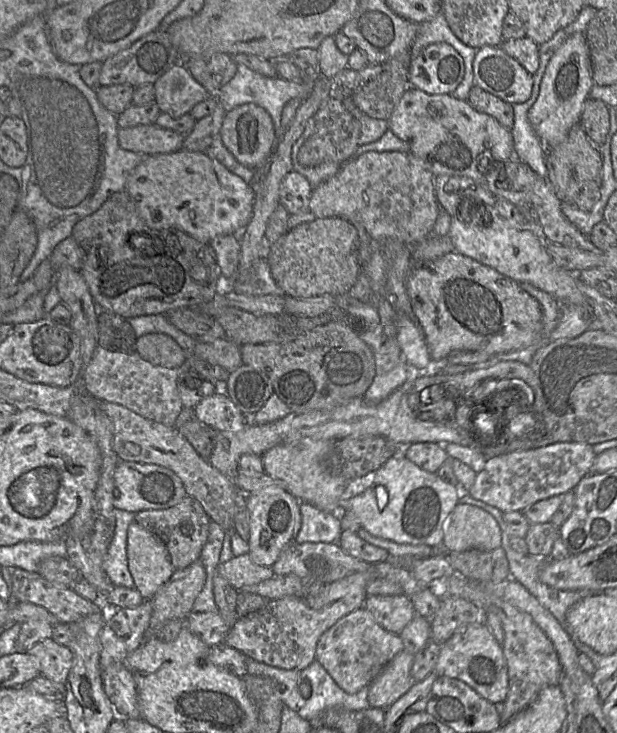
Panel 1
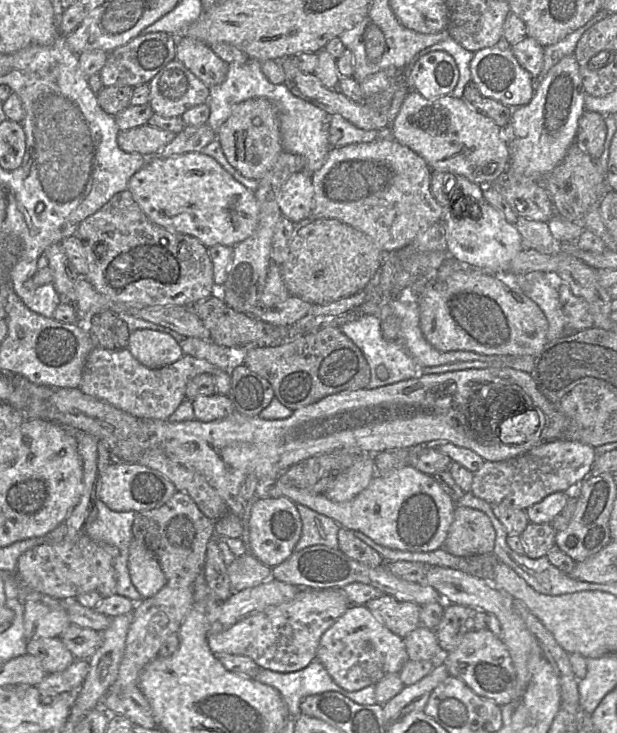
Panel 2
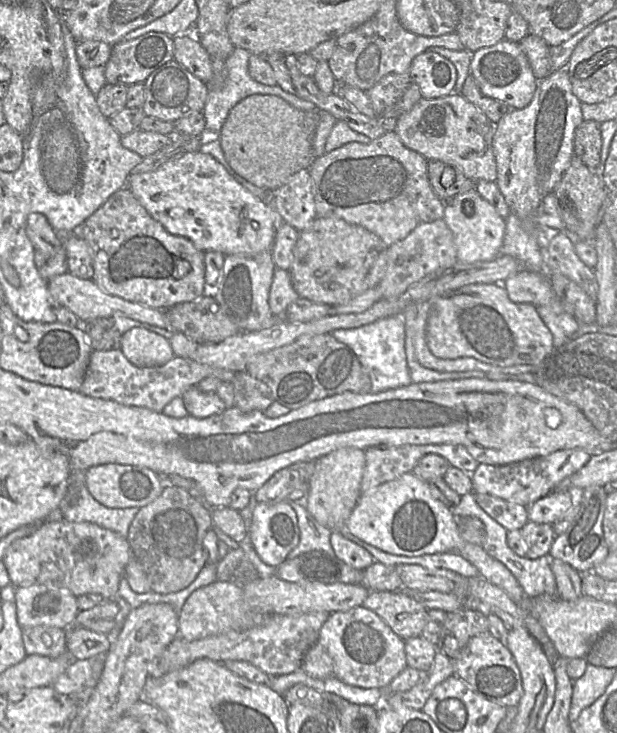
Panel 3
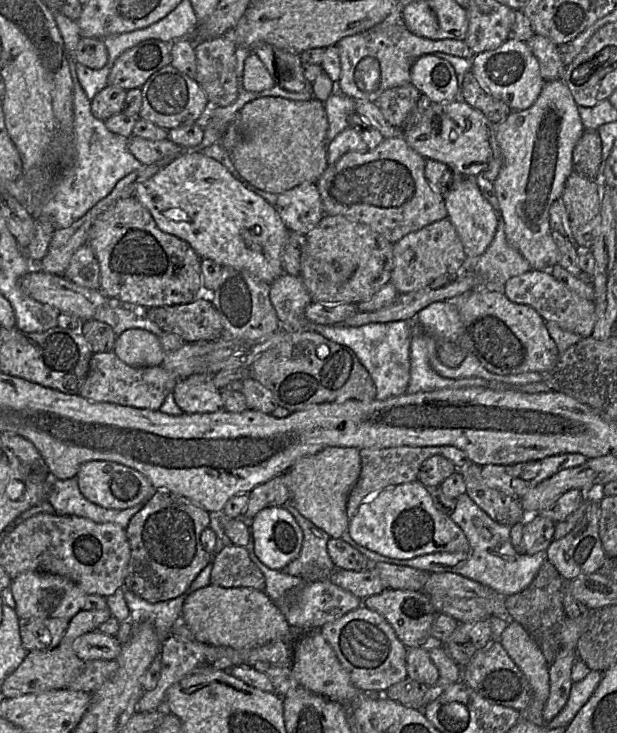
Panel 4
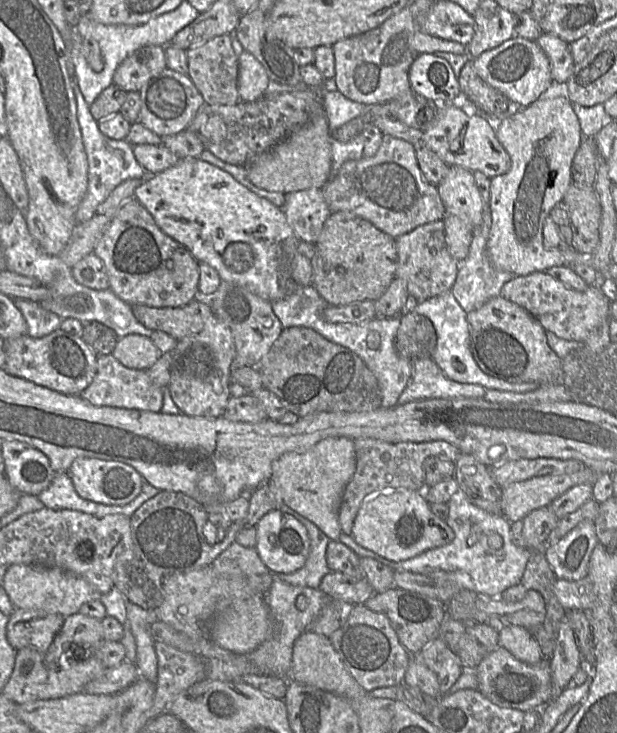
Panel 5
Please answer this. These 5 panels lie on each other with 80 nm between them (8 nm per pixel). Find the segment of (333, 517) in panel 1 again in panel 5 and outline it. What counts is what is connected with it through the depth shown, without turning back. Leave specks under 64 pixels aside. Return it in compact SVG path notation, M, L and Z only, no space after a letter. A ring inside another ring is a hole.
M279 503L275 508L290 514L306 529L310 549L305 564L291 573L278 574L279 578L291 585L318 588L323 577L330 572L326 561L326 548L330 539L312 522L299 515L289 506Z

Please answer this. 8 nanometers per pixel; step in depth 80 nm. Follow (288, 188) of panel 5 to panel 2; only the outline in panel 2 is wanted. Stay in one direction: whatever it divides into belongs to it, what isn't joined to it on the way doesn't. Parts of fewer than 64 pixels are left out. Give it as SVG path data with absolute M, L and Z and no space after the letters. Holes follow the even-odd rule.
M262 97L238 103L218 130L217 139L228 162L242 176L255 181L260 180L283 151L277 105Z

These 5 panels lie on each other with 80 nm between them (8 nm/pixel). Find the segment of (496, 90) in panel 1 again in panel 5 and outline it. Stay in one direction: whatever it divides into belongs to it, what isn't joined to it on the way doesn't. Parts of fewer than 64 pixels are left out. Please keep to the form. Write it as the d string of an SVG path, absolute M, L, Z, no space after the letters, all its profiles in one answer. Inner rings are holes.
M511 38L498 47L483 52L480 56L474 58L473 61L474 69L478 76L488 85L501 91L516 107L531 105L540 98L552 84L558 85L553 83L549 59L536 41L530 41L524 38Z

